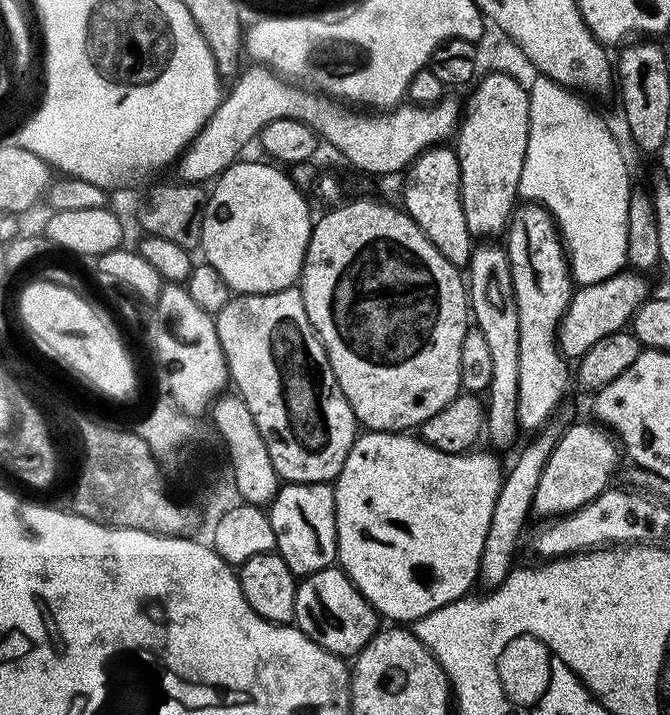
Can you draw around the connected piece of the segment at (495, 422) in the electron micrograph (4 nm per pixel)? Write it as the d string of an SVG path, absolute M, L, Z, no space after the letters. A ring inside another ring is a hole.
M484 242L481 246L473 247L472 261L466 269L466 284L470 301L470 316L474 321L474 327L480 331L482 338L486 338L490 349L491 373L490 386L486 393L486 436L492 439L496 448L508 448L516 440L516 432L521 431L518 418L518 306L514 298L514 286L512 285L512 271L510 270L510 258L503 247L496 242Z

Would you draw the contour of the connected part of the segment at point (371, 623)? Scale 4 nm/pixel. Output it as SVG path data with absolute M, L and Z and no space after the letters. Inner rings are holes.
M339 566L323 568L314 574L303 577L296 586L296 618L295 627L305 632L318 646L322 646L328 652L341 658L355 657L356 653L362 651L366 642L376 635L378 631L378 613L372 609L372 604L354 586L354 582L344 573Z

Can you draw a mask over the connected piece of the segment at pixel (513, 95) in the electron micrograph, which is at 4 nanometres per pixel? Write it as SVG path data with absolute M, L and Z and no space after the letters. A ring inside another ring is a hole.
M489 72L481 75L472 90L468 96L468 104L466 100L463 105L462 119L454 133L456 157L460 160L462 214L466 214L466 226L473 238L492 238L495 237L492 236L495 232L503 233L507 229L518 200L518 182L522 178L530 134L530 102L528 90L523 89L506 73Z

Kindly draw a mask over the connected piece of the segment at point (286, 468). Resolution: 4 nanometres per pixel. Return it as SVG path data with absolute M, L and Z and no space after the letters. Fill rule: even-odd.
M295 287L284 288L280 292L267 292L261 296L237 295L215 317L216 333L228 363L228 374L231 383L236 383L235 391L244 399L246 406L250 406L250 414L254 414L254 422L258 426L258 434L262 434L262 442L266 442L266 450L270 450L270 462L274 462L274 470L281 481L293 484L323 484L335 481L339 476L342 466L346 462L346 454L350 454L352 443L358 435L356 416L350 410L350 402L342 394L338 382L334 378L334 370L328 361L326 350L306 314L306 306L302 302L299 291Z

